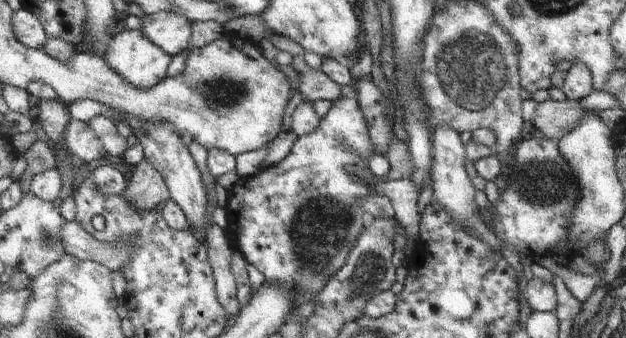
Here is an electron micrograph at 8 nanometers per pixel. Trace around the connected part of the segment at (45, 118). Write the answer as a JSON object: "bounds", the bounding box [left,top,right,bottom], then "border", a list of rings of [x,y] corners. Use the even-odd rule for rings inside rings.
{"bounds":[36,100,69,142],"border":[[[42,100],[36,102],[40,108],[38,116],[43,130],[54,142],[63,142],[63,134],[69,124],[68,107],[61,100]]]}

